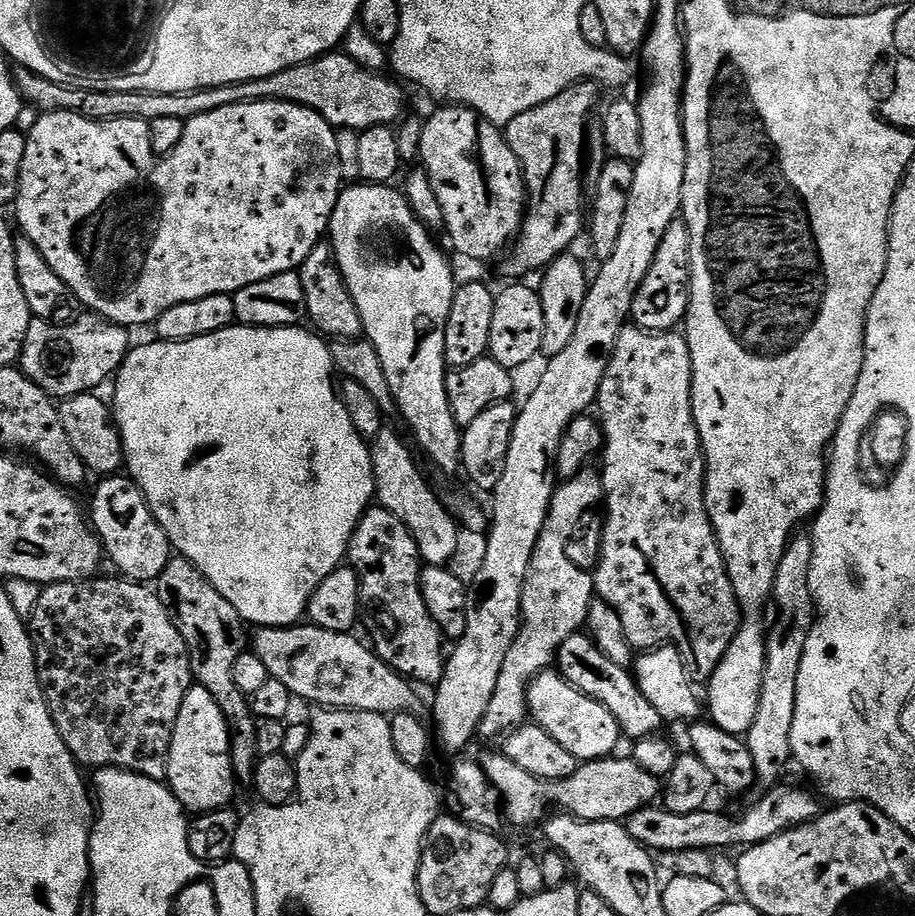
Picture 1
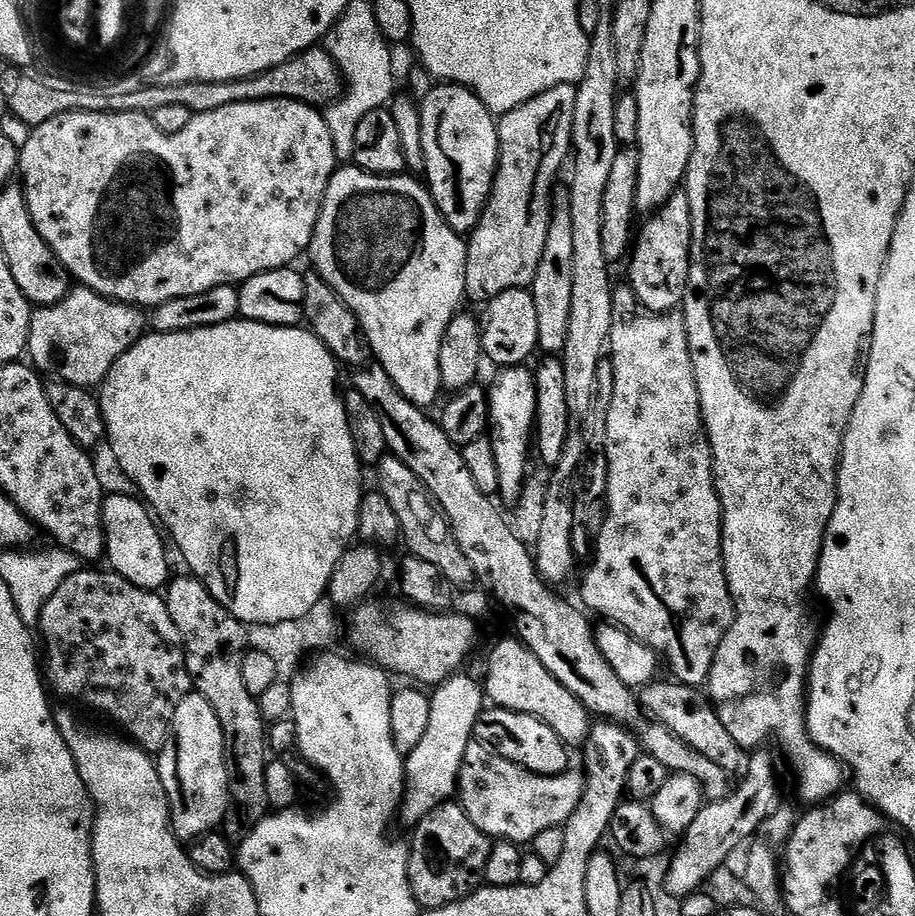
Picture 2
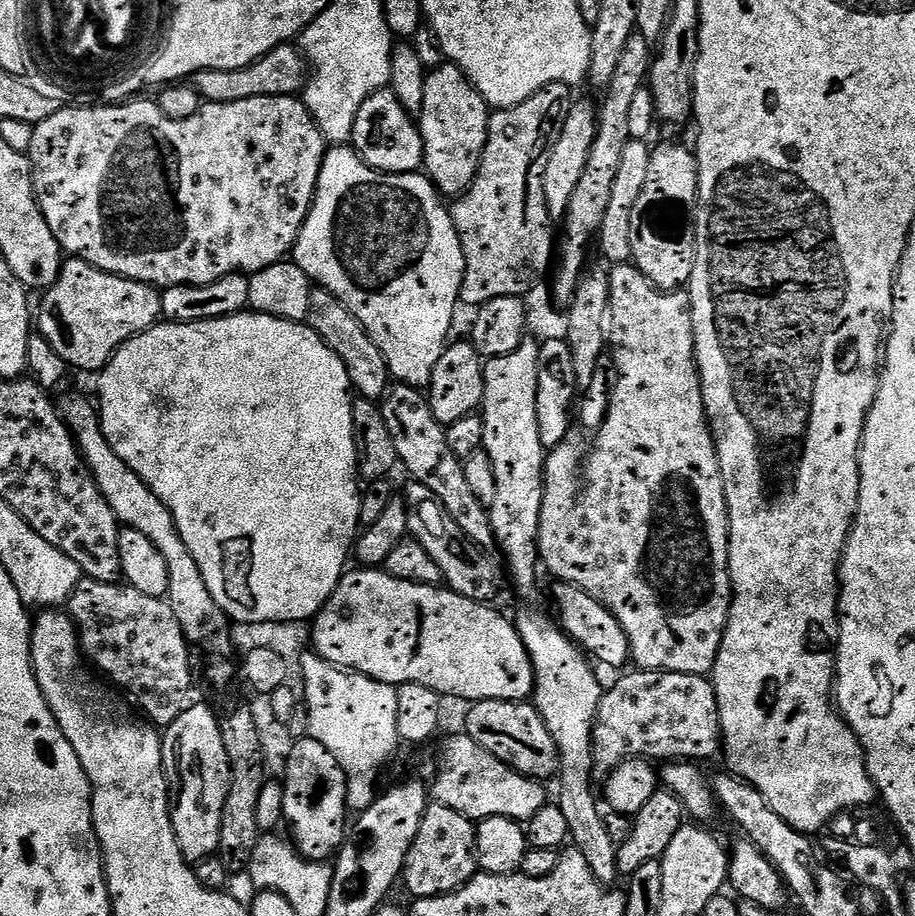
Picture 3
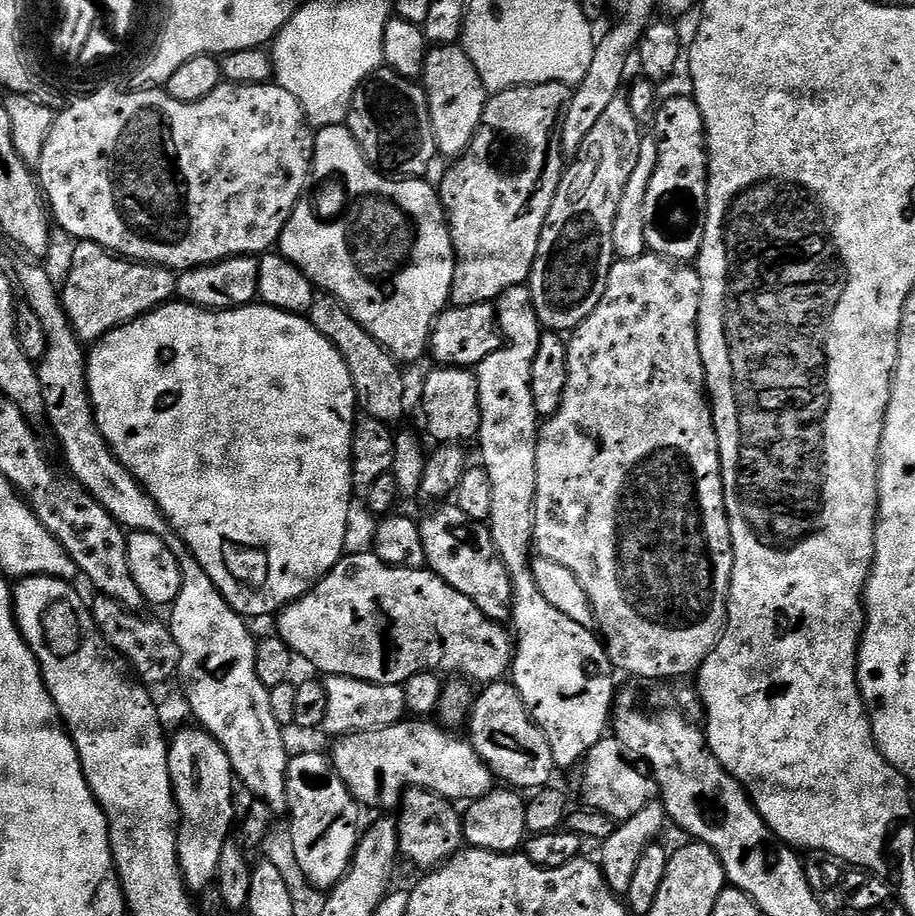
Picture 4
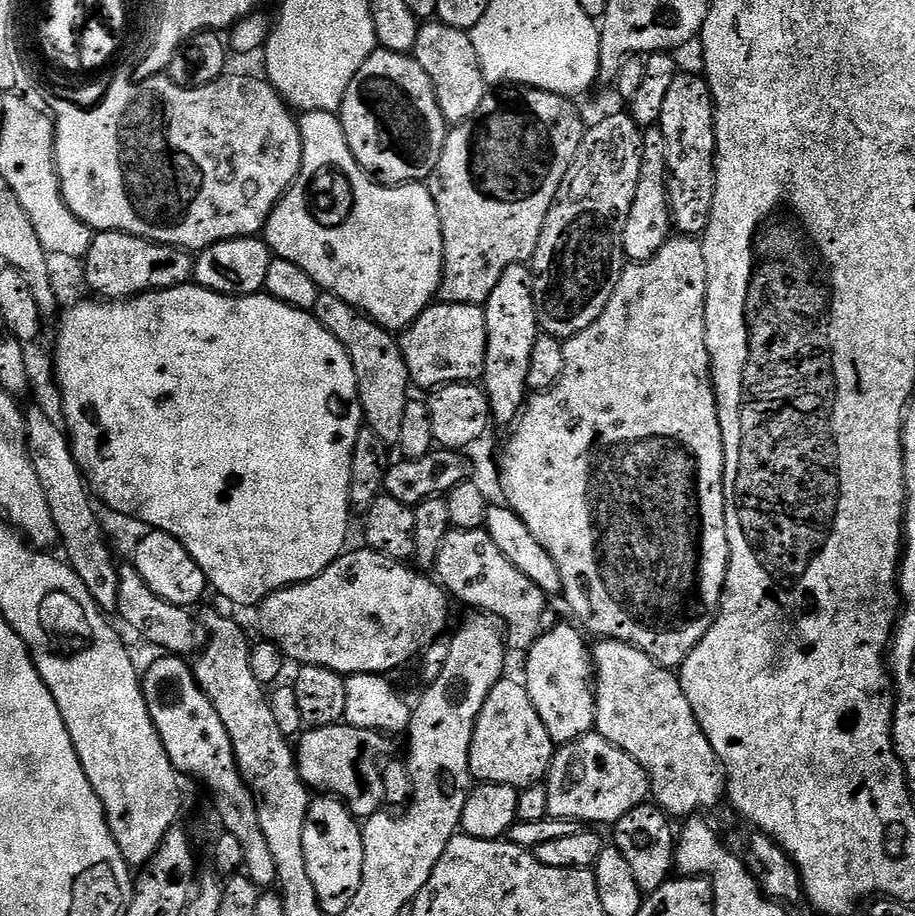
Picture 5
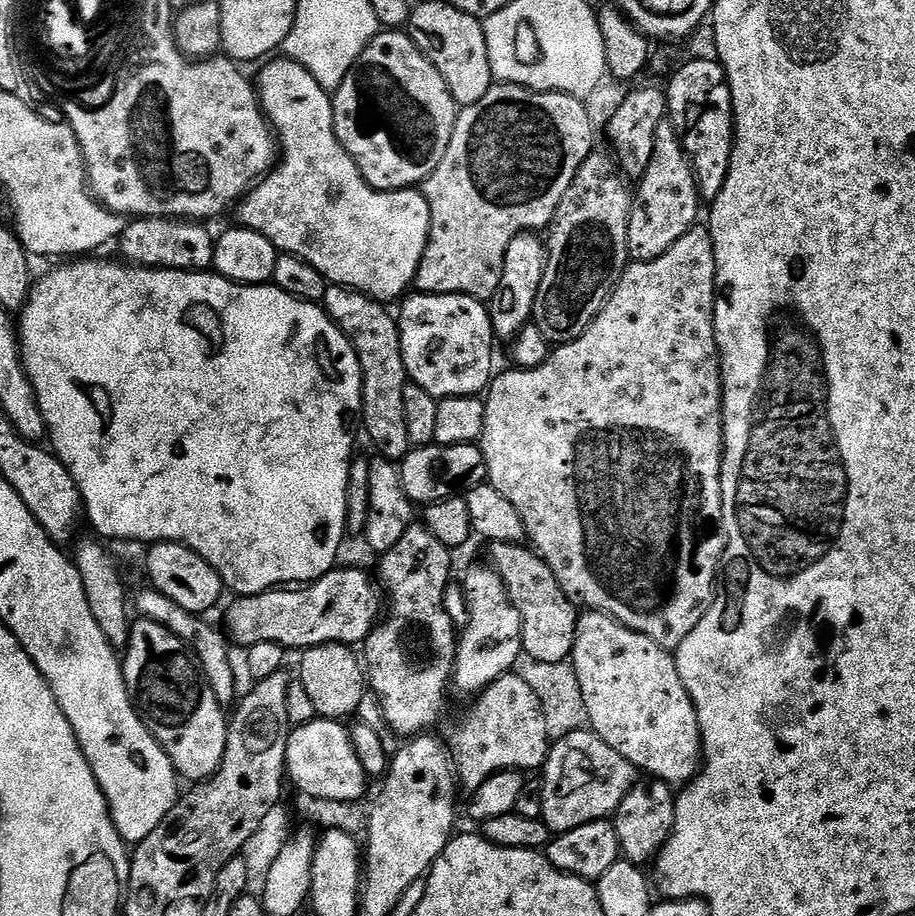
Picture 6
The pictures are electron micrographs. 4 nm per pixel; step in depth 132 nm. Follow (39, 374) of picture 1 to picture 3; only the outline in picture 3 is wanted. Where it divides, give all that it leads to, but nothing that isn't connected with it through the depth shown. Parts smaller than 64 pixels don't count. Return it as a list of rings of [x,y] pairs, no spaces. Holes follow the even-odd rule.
[[[75,258],[65,259],[64,264],[60,267],[58,274],[58,282],[54,282],[54,286],[50,286],[43,293],[44,296],[40,300],[40,312],[38,308],[38,332],[39,335],[46,338],[46,342],[50,342],[50,346],[54,346],[54,350],[58,350],[58,355],[68,363],[69,369],[80,372],[99,373],[110,362],[110,358],[122,347],[127,340],[134,338],[138,334],[145,332],[147,328],[155,326],[162,316],[162,302],[160,301],[161,289],[155,284],[147,284],[146,282],[138,282],[134,278],[122,278],[118,274],[110,274],[106,270],[98,270],[98,266],[90,266],[90,262],[78,260]]]

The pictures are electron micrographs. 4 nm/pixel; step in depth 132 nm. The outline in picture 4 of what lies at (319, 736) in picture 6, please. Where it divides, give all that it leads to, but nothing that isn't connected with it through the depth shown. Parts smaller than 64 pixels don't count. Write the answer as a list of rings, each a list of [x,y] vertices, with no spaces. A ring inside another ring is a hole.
[[[405,718],[389,728],[351,732],[333,743],[331,765],[358,805],[395,809],[407,788],[426,788],[453,802],[471,802],[493,791],[493,774],[471,742],[459,740],[459,735],[449,734],[432,722],[428,718]]]

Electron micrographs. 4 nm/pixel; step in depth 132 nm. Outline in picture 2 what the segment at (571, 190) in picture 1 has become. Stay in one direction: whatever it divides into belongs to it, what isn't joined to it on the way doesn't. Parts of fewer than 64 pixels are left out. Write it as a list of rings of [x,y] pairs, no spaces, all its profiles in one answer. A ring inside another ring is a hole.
[[[573,84],[556,86],[544,91],[528,103],[499,117],[500,161],[492,196],[484,208],[482,218],[467,237],[465,297],[469,301],[493,300],[498,294],[515,288],[528,288],[534,274],[538,274],[538,262],[542,262],[542,250],[546,250],[546,234],[550,230],[552,217],[552,193],[557,187],[556,175],[572,152],[572,123],[577,87]]]

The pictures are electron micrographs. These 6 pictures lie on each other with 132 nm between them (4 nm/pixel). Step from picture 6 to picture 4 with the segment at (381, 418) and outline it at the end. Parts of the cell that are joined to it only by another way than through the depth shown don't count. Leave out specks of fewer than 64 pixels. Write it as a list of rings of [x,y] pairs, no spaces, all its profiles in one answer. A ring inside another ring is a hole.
[[[313,295],[306,319],[342,354],[352,375],[359,411],[370,418],[378,418],[378,422],[396,426],[404,416],[404,376],[397,360],[366,330],[362,330],[362,326],[358,326],[358,322],[354,322],[351,314],[332,296]]]

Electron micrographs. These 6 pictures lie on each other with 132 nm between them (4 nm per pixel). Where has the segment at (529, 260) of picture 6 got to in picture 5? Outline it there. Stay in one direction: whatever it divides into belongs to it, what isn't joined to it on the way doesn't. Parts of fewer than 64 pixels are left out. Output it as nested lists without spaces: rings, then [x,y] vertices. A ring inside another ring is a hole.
[[[523,263],[507,268],[482,307],[488,335],[482,387],[490,402],[492,420],[512,426],[515,425],[526,398],[529,356],[538,335],[531,267]]]

